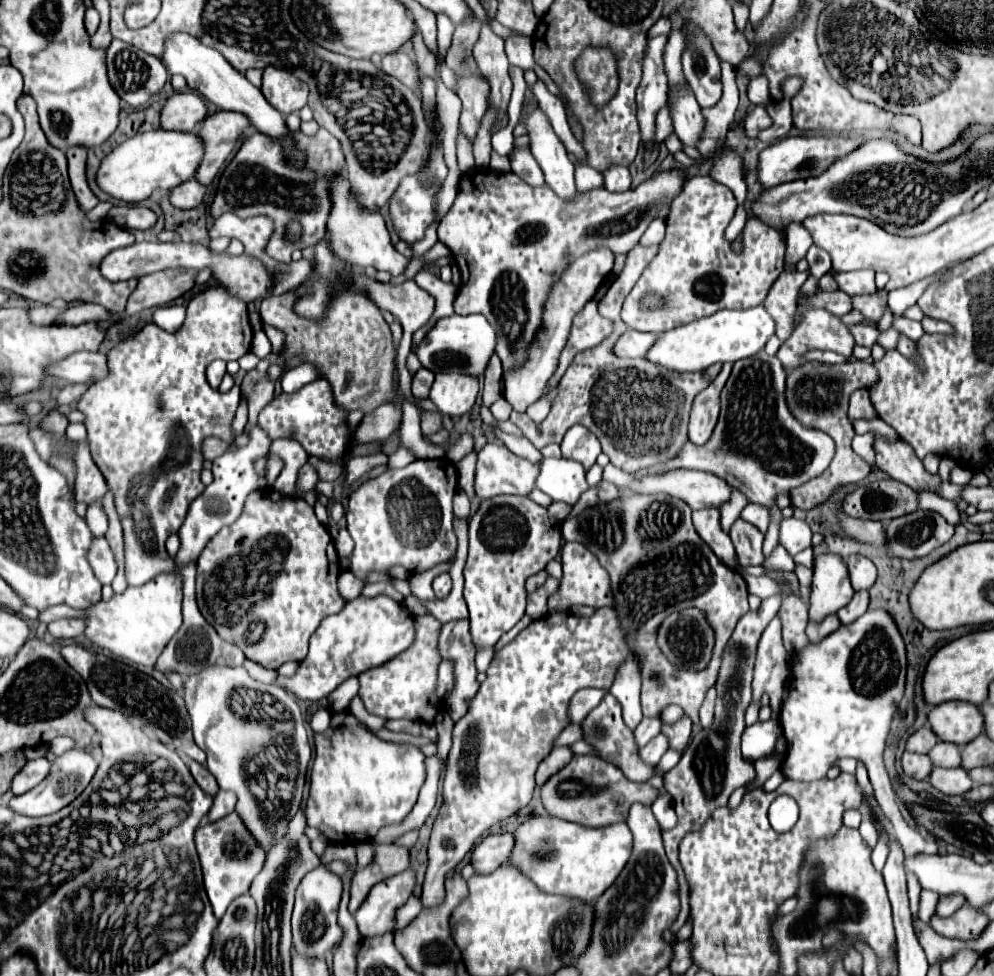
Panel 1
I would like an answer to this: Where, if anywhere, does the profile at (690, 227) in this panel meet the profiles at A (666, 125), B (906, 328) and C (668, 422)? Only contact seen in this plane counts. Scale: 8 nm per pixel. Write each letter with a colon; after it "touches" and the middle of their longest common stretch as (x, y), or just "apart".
A: apart
B: apart
C: touches (632, 288)

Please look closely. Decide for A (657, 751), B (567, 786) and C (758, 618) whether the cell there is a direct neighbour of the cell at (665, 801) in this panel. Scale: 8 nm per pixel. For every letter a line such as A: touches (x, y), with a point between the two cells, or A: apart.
A: apart
B: touches (656, 798)
C: touches (673, 808)

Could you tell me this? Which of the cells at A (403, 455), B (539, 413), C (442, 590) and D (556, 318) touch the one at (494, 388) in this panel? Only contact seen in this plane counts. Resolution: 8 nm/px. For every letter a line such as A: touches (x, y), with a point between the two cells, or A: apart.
A: apart
B: apart
C: apart
D: touches (503, 385)

